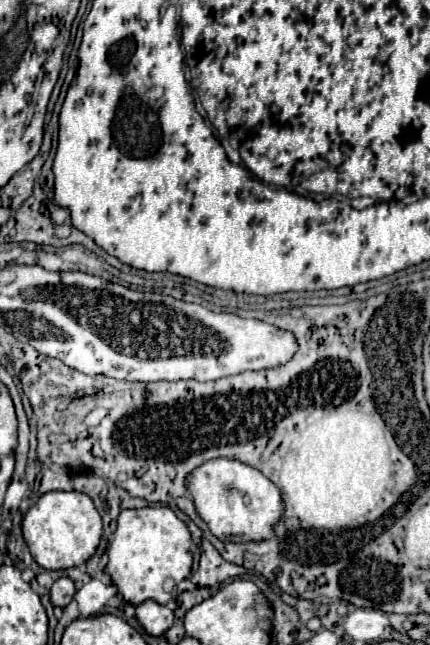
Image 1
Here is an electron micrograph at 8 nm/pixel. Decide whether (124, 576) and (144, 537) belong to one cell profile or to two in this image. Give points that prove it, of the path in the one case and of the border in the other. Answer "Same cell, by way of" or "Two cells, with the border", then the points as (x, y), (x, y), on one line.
Same cell, by way of (122, 572), (122, 558)

